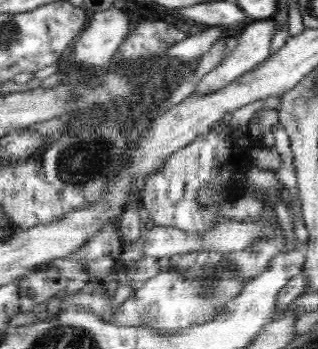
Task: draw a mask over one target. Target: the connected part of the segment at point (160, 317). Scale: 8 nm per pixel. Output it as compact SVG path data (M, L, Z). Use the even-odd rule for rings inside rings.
M173 271L161 272L147 280L143 287L139 287L139 292L128 297L117 307L110 320L115 326L137 327L147 324L151 329L155 328L165 333L176 332L211 322L224 308L224 304L241 293L243 286L245 284L233 275L221 275L220 279L203 286L189 279L181 279Z

